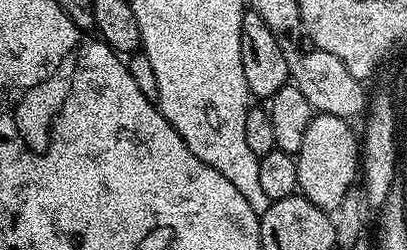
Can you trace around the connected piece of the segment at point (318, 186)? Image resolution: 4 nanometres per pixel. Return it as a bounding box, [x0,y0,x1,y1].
[295,113,359,211]

